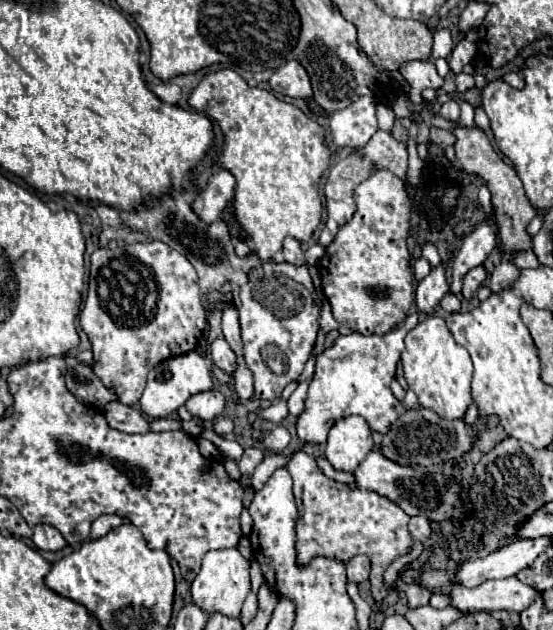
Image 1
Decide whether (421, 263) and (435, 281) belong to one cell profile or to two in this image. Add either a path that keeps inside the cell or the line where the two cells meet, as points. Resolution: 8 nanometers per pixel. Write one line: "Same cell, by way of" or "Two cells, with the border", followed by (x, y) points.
Two cells, with the border (415, 282), (419, 282), (421, 281), (421, 279), (424, 279), (431, 272), (432, 267)

